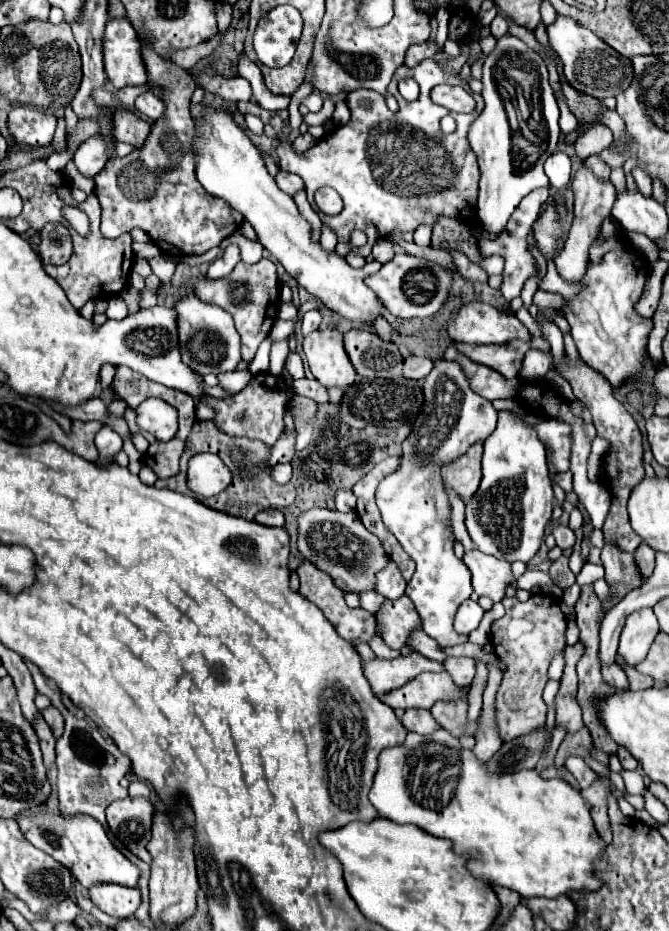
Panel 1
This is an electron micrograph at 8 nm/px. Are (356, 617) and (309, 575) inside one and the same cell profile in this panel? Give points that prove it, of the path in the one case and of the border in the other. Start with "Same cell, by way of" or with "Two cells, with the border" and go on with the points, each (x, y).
Same cell, by way of (354, 617)

